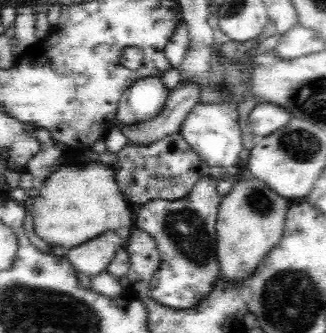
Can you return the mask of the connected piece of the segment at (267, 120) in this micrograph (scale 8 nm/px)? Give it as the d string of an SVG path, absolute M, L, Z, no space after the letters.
M262 102L253 108L248 125L253 134L269 136L272 132L286 126L291 120L291 114L281 108L281 105Z

